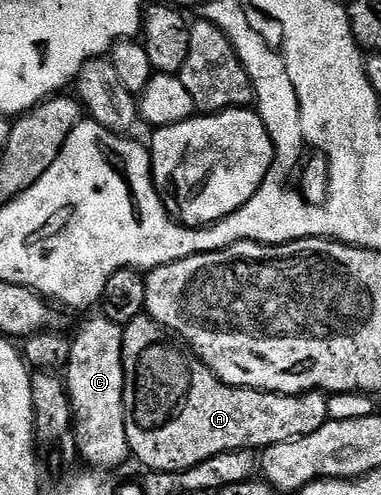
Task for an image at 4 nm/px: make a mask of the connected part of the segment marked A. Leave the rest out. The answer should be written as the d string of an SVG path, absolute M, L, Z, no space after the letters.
M142 314L135 321L124 324L123 349L121 360L123 361L123 377L125 388L123 389L123 405L125 406L125 424L127 425L127 441L132 458L138 459L143 466L149 467L150 472L159 471L186 471L210 457L219 457L219 453L231 453L232 451L244 451L246 449L264 449L274 447L280 443L286 443L299 437L307 437L307 433L315 433L315 429L323 429L325 423L330 422L329 395L324 391L304 391L301 395L274 395L271 391L250 391L244 387L232 387L227 385L204 363L193 354L192 350L184 342L178 341L164 327L156 321Z

